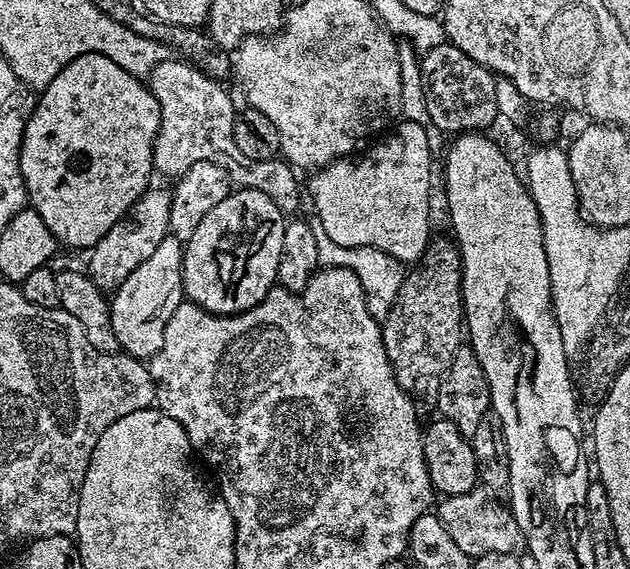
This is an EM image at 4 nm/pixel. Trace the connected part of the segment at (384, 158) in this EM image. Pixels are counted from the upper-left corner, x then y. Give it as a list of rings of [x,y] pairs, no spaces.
[[[401,120],[391,132],[369,144],[359,155],[339,157],[337,161],[323,165],[311,174],[312,205],[316,208],[314,216],[322,219],[326,235],[330,235],[330,239],[334,239],[334,243],[339,243],[342,247],[372,245],[378,251],[386,251],[390,256],[398,258],[401,263],[419,262],[428,250],[429,240],[433,236],[432,164],[434,158],[430,153],[424,128],[416,122]]]

